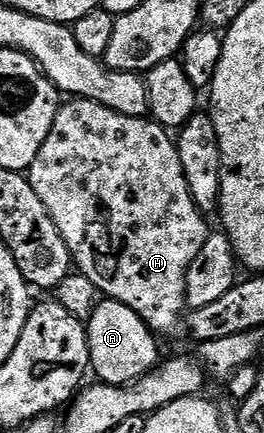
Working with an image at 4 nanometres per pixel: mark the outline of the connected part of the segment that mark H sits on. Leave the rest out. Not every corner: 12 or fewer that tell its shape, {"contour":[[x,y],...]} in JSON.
{"contour":[[85,98],[26,172],[105,299],[181,329],[210,227],[173,135]]}

